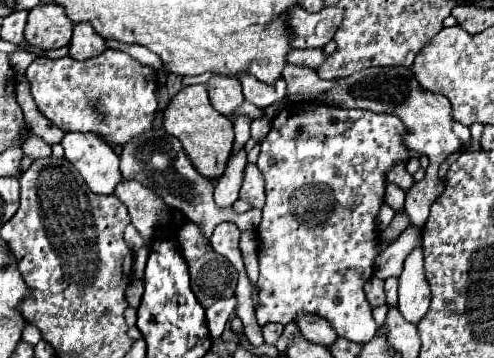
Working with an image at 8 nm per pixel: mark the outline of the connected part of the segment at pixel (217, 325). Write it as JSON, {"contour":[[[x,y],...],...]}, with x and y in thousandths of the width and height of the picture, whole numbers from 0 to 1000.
{"contour":[[[457,835],[437,841],[429,858],[417,863],[417,891],[421,891],[421,919],[429,947],[445,947],[453,913],[457,913]]]}

